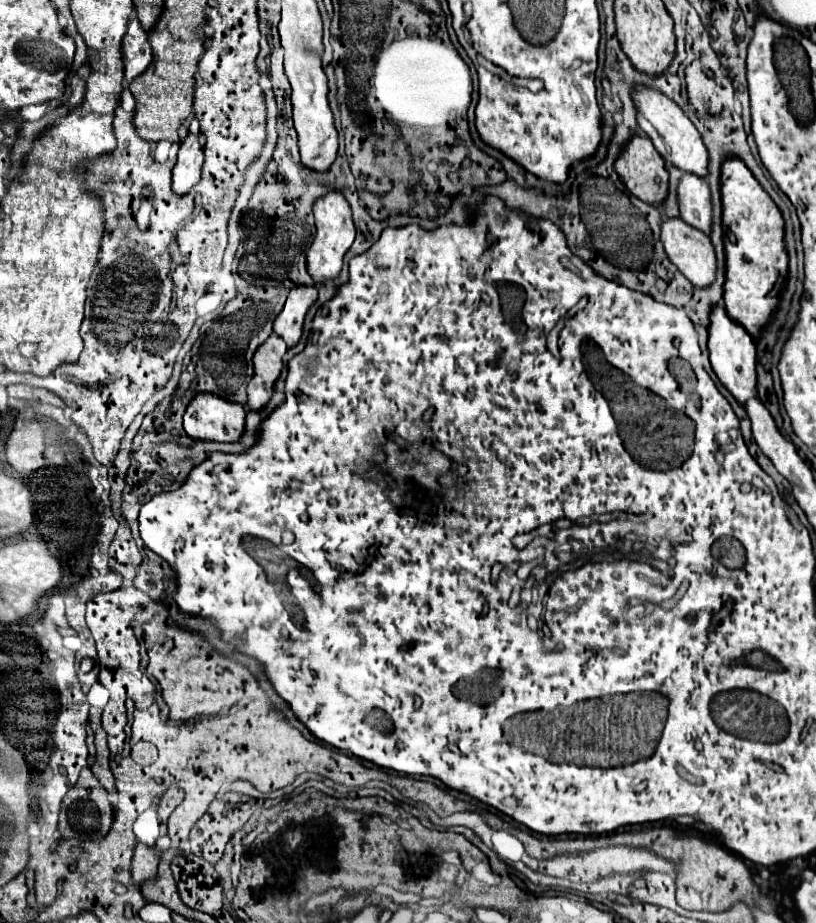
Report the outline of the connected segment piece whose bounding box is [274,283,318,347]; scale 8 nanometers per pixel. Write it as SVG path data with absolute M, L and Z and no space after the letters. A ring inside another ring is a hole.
M300 283L300 287L292 287L292 291L288 293L288 299L286 299L280 315L274 321L274 333L280 335L288 347L292 347L300 341L304 315L308 311L308 307L316 301L316 297L318 297L316 287L302 285L302 283Z

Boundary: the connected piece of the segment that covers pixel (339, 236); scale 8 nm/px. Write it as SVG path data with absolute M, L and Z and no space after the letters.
M338 189L328 191L326 195L322 195L322 199L318 199L314 203L314 219L316 219L316 237L308 251L308 273L312 275L314 283L322 283L326 279L338 277L338 273L342 269L344 253L354 243L356 229L354 229L350 205L346 203L346 197Z

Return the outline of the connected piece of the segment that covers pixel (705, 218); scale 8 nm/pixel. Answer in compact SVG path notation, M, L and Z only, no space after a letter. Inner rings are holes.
M684 173L678 183L678 205L680 205L680 217L704 233L710 233L710 189L706 179L700 179L698 175Z

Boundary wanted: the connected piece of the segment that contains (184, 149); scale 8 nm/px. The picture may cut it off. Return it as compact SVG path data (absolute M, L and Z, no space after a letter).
M188 133L178 151L178 163L172 169L172 189L180 195L188 193L200 181L200 169L204 163L204 149L200 137Z

